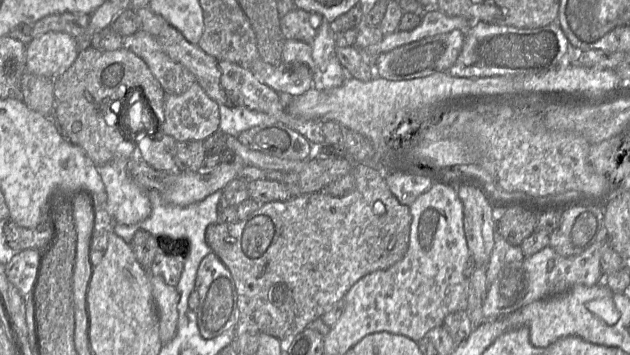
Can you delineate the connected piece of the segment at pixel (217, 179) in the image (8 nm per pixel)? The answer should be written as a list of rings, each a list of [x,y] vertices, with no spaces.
[[[235,156],[233,162],[221,162],[214,169],[202,169],[197,173],[180,173],[175,170],[171,186],[161,194],[171,205],[183,207],[197,203],[210,194],[223,190],[237,178],[244,166],[246,165]]]

